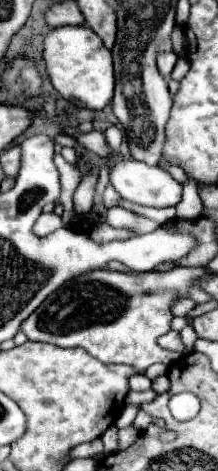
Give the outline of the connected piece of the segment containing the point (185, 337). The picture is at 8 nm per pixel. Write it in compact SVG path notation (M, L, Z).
M186 326L186 328L180 332L180 336L182 336L182 342L184 342L184 346L186 346L184 354L190 354L190 352L194 350L194 342L196 342L196 332L194 332L194 328L192 328L192 326Z

